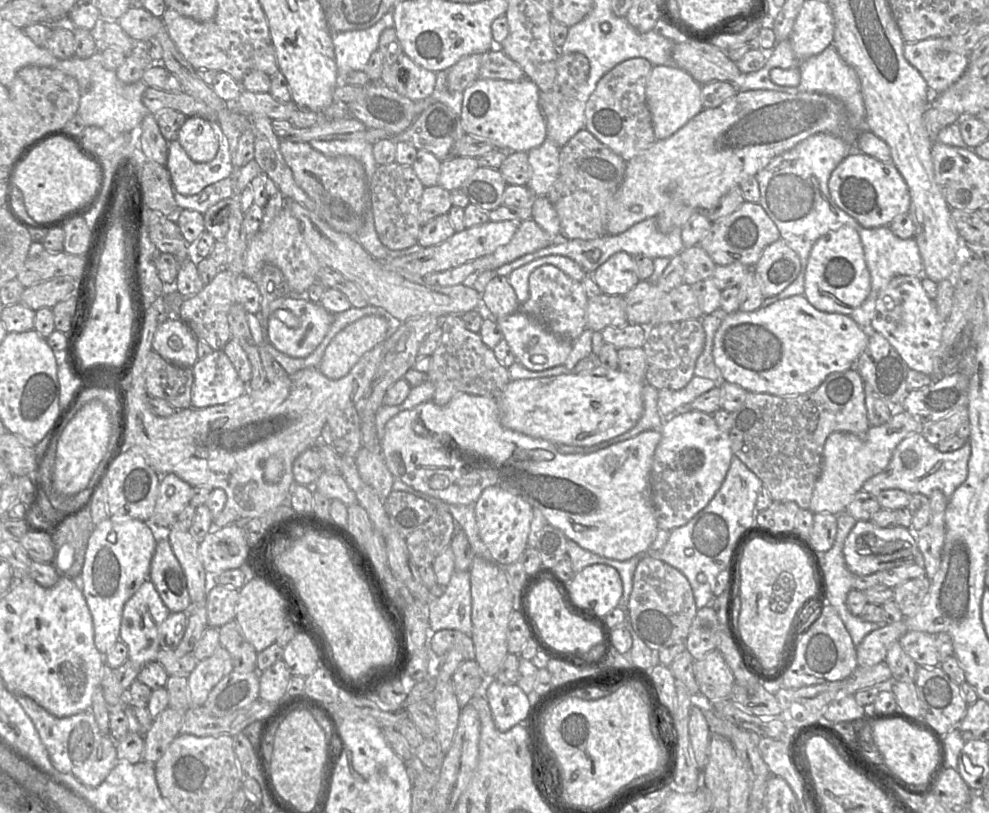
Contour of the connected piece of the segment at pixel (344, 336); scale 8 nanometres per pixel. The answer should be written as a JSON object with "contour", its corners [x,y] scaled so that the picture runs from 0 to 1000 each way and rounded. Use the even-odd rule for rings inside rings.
{"contour":[[[372,387],[345,406],[333,422],[321,450],[335,467],[350,462],[364,440],[388,421],[397,397],[393,390]]]}

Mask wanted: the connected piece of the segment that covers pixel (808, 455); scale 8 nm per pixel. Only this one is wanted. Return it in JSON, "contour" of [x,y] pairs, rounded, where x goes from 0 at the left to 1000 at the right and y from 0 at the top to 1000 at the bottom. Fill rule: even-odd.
{"contour":[[[865,453],[853,458],[838,460],[823,480],[806,487],[783,487],[776,483],[756,483],[750,498],[741,508],[740,525],[736,533],[741,560],[747,563],[769,592],[771,600],[778,606],[782,616],[799,616],[805,619],[809,626],[818,626],[823,597],[830,583],[832,551],[836,538],[842,531],[857,531],[863,534],[875,533],[880,522],[877,515],[875,499],[874,470]]]}

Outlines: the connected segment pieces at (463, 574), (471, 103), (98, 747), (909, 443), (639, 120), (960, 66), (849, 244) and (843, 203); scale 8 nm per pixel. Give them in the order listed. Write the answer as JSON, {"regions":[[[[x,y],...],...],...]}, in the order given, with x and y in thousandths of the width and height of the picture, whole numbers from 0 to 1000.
{"regions":[[[[460,702],[448,731],[434,743],[434,770],[436,780],[448,774],[456,774],[475,781],[477,764],[474,702]]],[[[533,95],[525,100],[483,96],[468,112],[465,149],[472,165],[493,170],[509,186],[533,188],[553,171],[545,122],[544,106]]],[[[15,855],[15,857],[32,886],[55,945],[74,953],[90,968],[98,968],[107,958],[118,938],[117,914],[101,900],[98,887],[91,875],[61,883],[27,856]]],[[[922,533],[906,549],[897,574],[874,593],[872,603],[886,610],[893,603],[909,601],[919,608],[930,606],[938,611],[944,603],[950,603],[961,613],[978,588],[981,560],[982,549],[979,544],[964,556],[951,556],[931,533]]],[[[638,71],[626,77],[606,98],[593,127],[592,159],[633,200],[663,173],[653,128],[653,102],[659,82],[651,71]]],[[[945,46],[915,53],[914,70],[928,86],[942,114],[958,111],[975,90],[980,68],[964,60],[960,47]]],[[[850,278],[830,290],[822,301],[814,337],[813,364],[827,381],[859,389],[878,365],[880,335],[868,285]]],[[[863,185],[840,213],[837,231],[844,251],[875,280],[898,278],[909,263],[917,263],[921,251],[919,231],[902,200],[893,200],[877,189]]]]}

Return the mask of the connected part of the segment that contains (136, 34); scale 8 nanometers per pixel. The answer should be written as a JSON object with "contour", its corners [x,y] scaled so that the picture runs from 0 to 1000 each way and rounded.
{"contour":[[[131,9],[118,27],[126,41],[138,50],[148,50],[156,46],[165,33],[163,22],[155,20],[143,9]]]}

